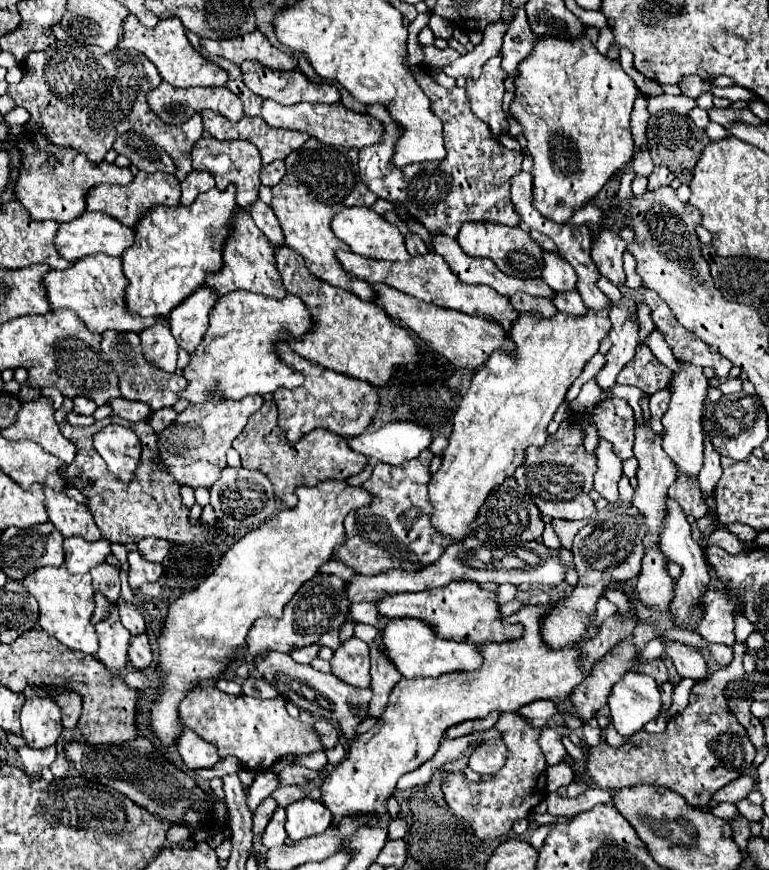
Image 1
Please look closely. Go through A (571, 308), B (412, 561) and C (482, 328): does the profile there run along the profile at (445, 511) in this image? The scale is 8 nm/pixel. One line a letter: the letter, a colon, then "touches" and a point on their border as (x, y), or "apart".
A: touches (571, 315)
B: touches (433, 511)
C: touches (487, 358)

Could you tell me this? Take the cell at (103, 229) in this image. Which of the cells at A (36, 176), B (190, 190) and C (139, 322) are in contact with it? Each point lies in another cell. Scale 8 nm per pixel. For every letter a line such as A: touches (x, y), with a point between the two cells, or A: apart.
A: touches (74, 218)
B: apart
C: touches (95, 253)

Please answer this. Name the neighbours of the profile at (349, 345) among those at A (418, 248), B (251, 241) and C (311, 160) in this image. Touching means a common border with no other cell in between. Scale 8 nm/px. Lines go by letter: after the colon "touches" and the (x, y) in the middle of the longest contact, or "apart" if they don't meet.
A: apart
B: touches (275, 263)
C: touches (324, 280)

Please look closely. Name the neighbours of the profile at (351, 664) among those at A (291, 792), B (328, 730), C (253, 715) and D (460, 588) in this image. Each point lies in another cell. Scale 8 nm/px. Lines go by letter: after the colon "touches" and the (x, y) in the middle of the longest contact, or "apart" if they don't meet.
A: apart
B: apart
C: apart
D: apart

